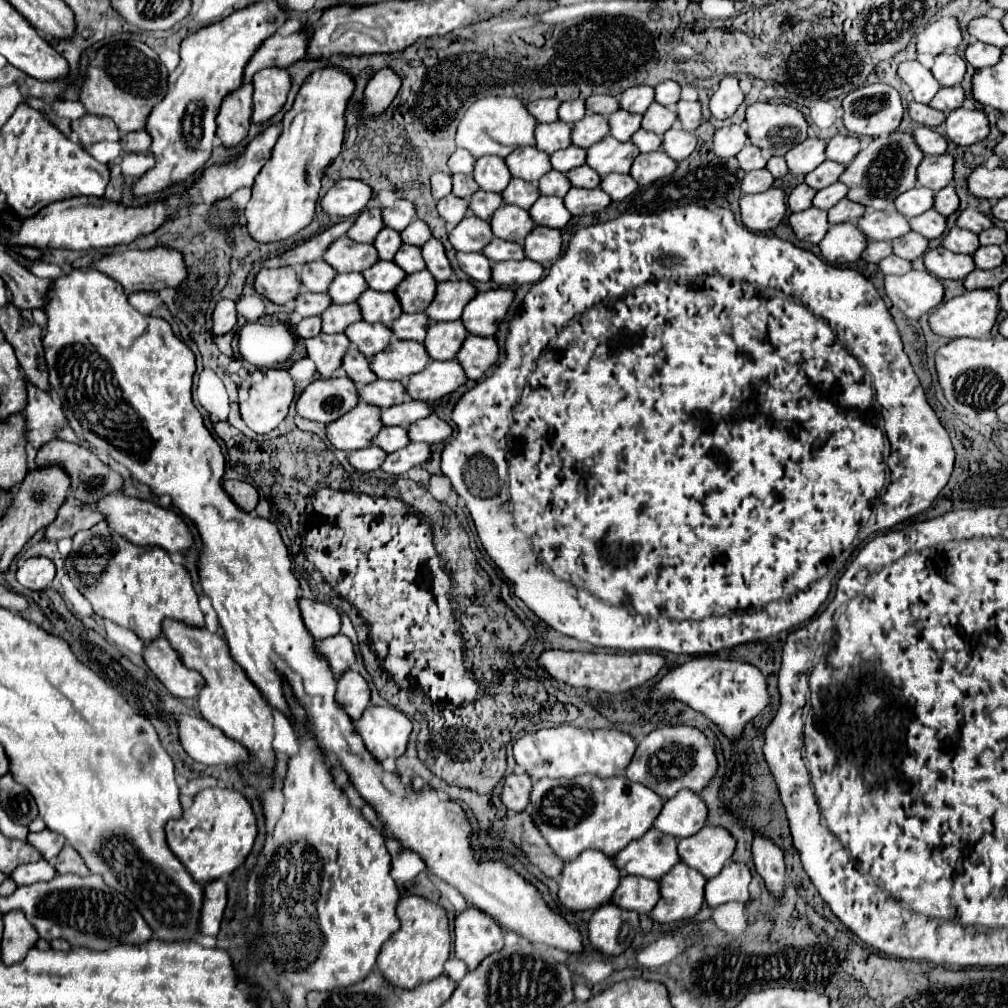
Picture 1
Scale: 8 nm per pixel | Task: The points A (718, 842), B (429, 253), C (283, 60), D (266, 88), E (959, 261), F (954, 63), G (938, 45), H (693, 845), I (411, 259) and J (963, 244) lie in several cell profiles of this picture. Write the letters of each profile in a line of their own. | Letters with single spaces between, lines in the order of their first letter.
A H
B
C
D
E
F
G
I
J

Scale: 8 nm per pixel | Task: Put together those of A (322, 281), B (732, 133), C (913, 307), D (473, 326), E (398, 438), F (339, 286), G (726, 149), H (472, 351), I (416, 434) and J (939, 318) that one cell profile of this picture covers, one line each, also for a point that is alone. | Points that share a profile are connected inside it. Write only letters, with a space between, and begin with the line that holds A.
A
B G
C
D
E
F
H
I
J

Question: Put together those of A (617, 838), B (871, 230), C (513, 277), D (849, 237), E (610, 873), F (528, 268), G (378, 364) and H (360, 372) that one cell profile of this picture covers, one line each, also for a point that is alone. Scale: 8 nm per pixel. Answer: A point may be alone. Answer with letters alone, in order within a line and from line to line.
A
B
C F
D
E
G
H

